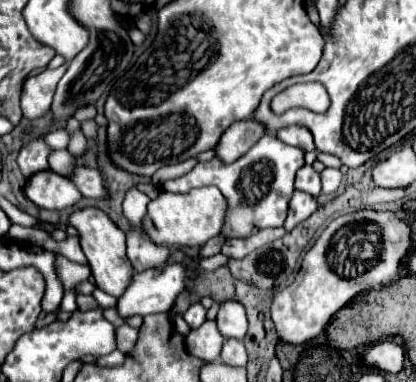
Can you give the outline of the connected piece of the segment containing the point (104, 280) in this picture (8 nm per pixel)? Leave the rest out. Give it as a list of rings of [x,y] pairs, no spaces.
[[[83,207],[69,215],[69,225],[73,225],[79,231],[79,243],[81,249],[89,261],[89,267],[95,277],[95,285],[113,295],[119,297],[125,291],[125,285],[129,285],[129,277],[133,277],[133,267],[129,265],[129,259],[125,257],[125,233],[109,219],[109,215],[97,207]]]

